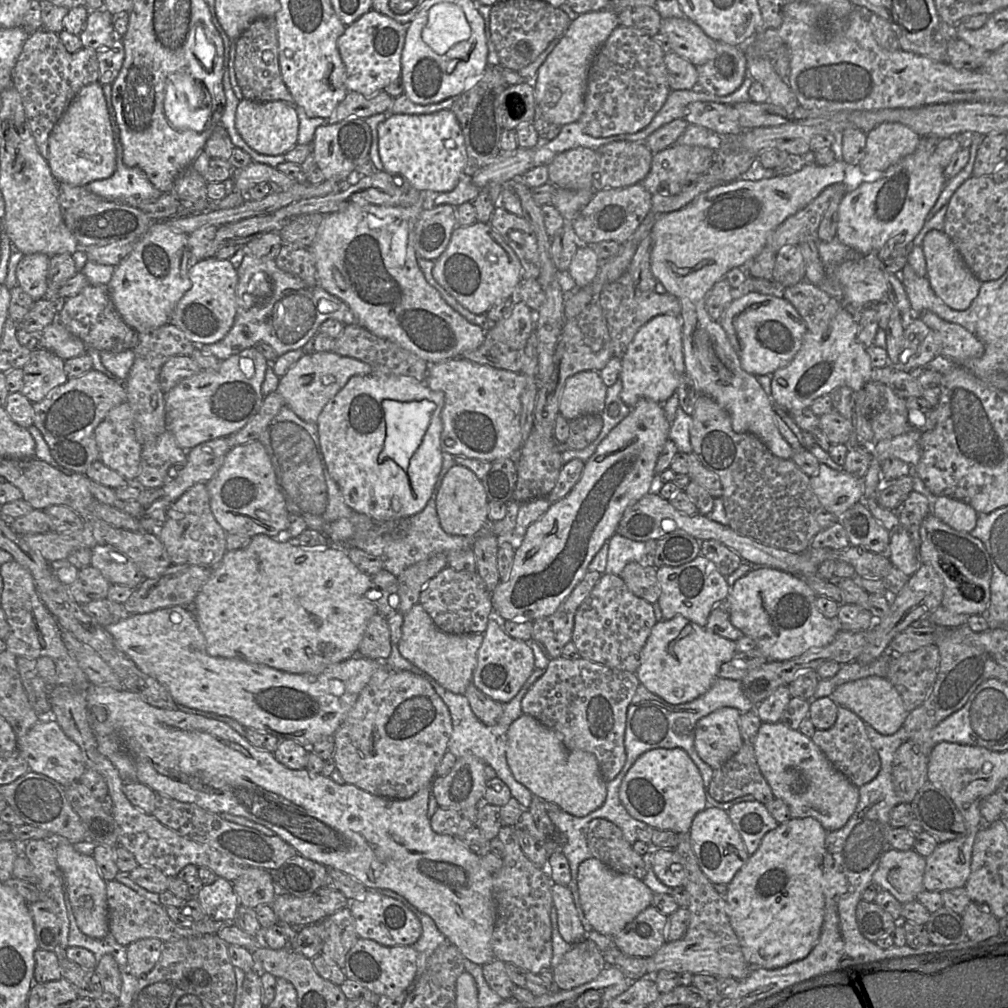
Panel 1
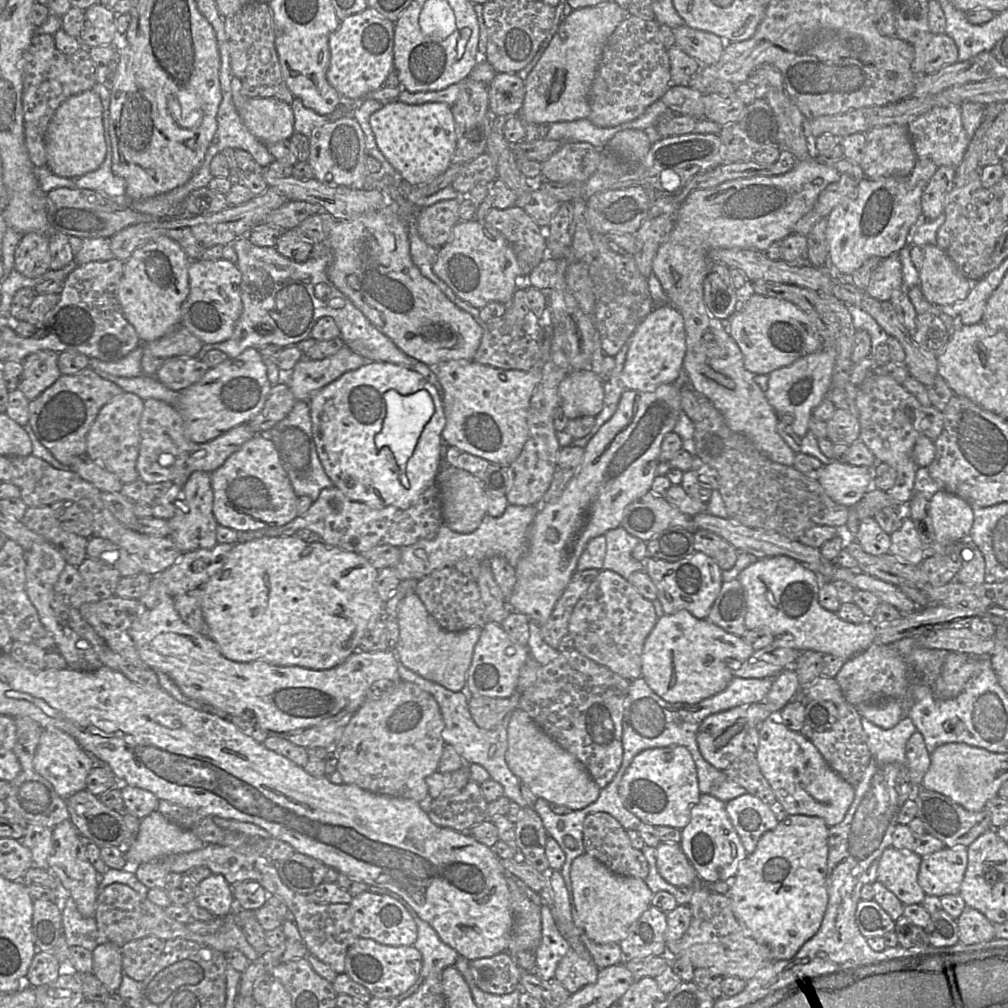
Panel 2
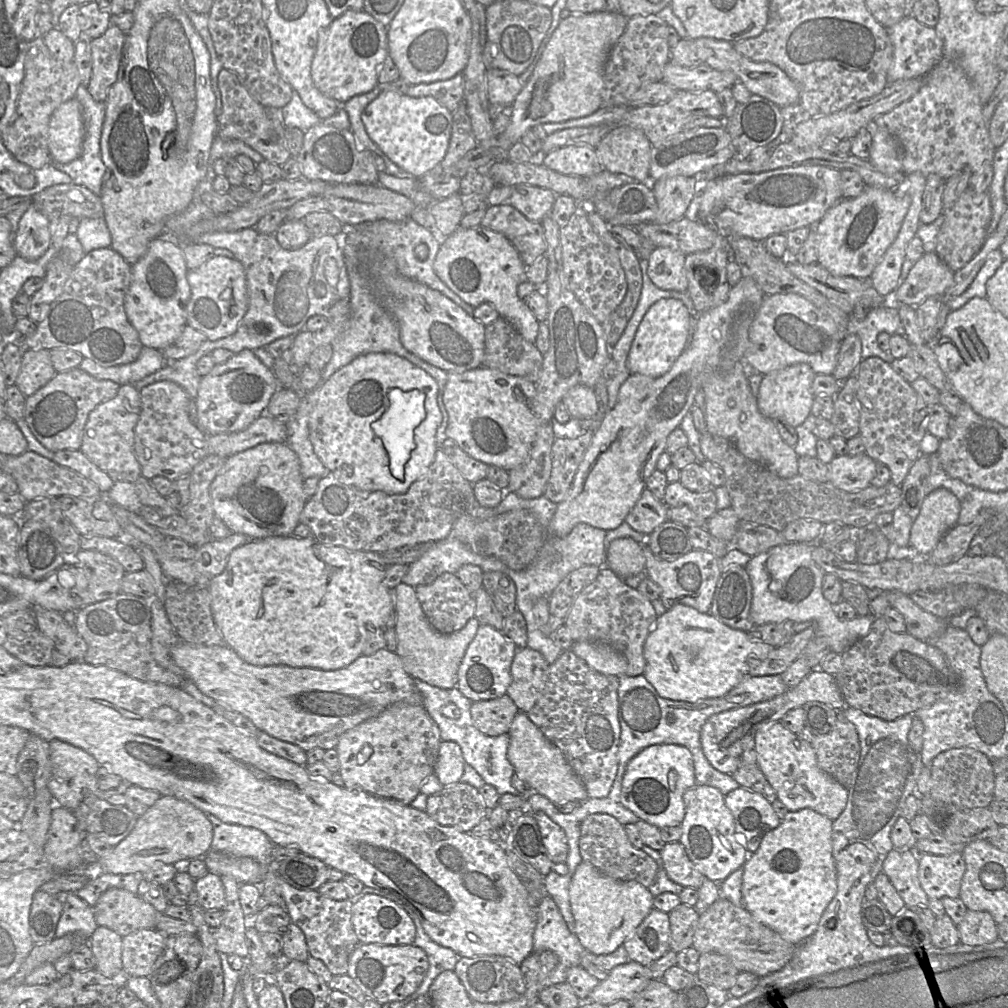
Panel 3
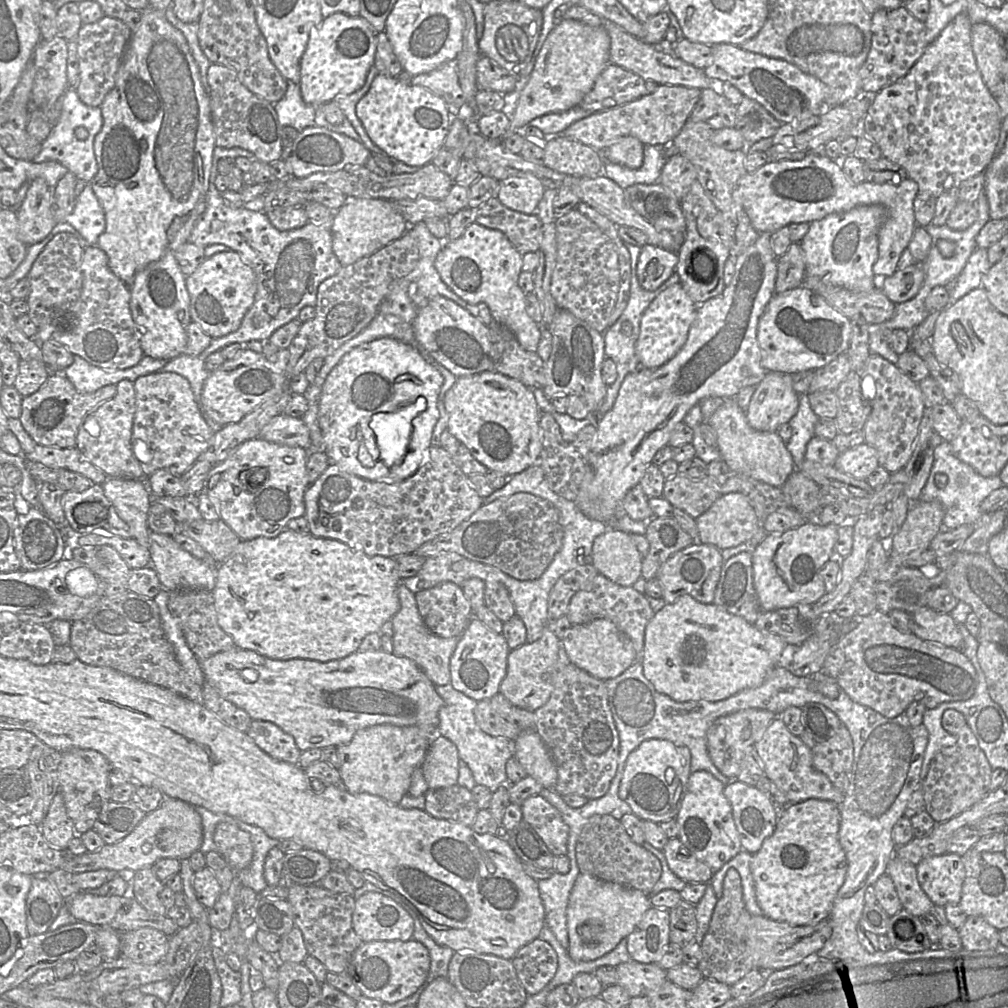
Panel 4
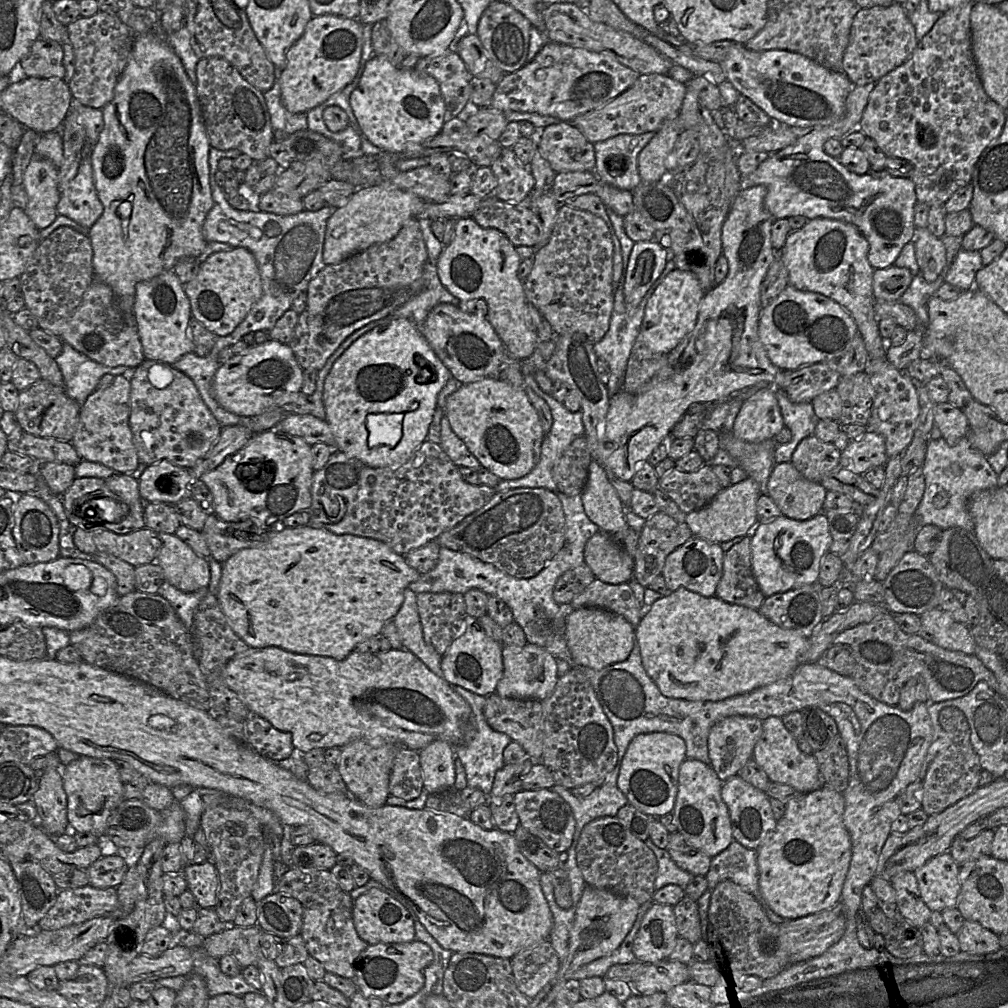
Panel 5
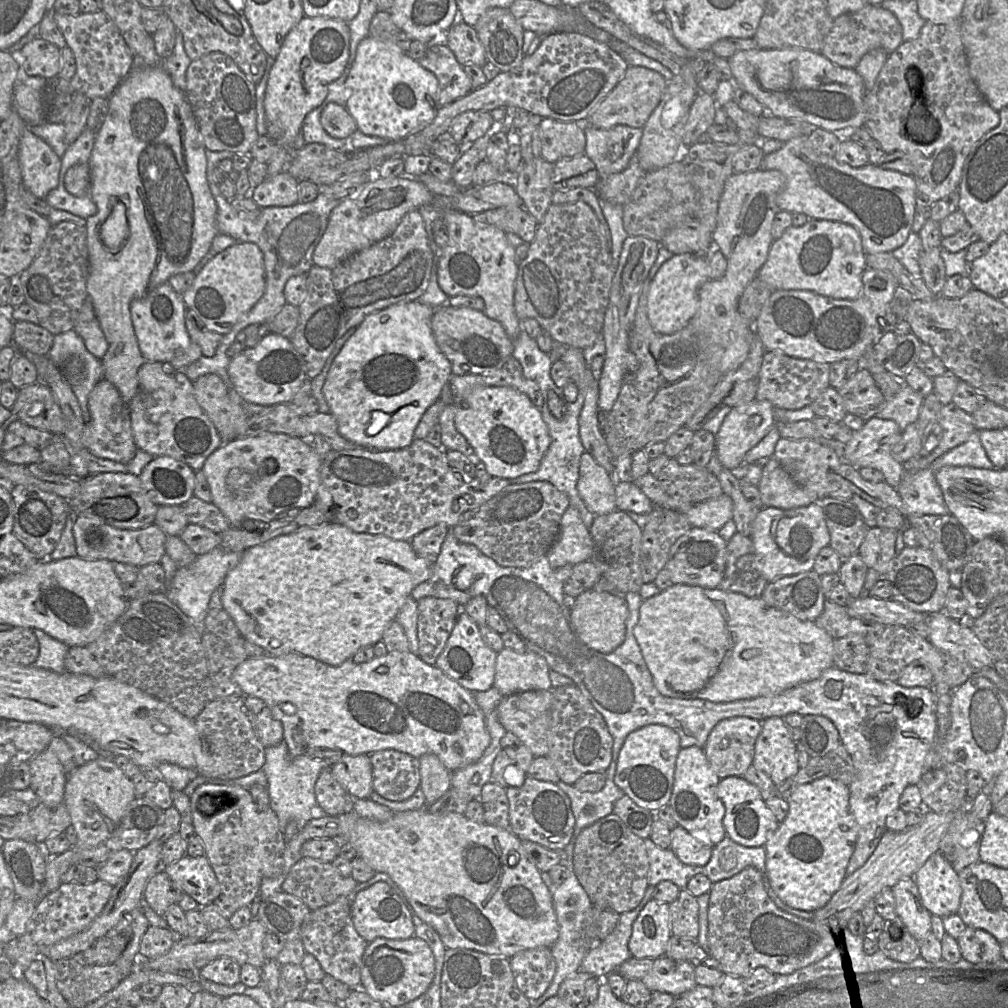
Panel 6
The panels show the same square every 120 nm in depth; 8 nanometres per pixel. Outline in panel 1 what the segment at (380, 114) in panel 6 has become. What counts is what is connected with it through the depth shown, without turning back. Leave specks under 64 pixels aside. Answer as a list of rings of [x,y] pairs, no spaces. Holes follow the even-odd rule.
[[[451,109],[432,114],[389,114],[377,130],[384,171],[400,176],[396,177],[396,186],[407,180],[416,190],[435,193],[449,192],[457,186],[467,154],[461,126]]]

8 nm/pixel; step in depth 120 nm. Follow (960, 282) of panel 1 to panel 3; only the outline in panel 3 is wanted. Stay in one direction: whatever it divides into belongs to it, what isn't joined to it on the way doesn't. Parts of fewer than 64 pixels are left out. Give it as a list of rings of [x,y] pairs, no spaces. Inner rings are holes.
[[[924,252],[922,257],[914,262],[907,278],[899,284],[891,300],[897,304],[908,304],[916,307],[925,299],[934,295],[943,295],[954,284],[954,272],[938,257],[936,252]]]

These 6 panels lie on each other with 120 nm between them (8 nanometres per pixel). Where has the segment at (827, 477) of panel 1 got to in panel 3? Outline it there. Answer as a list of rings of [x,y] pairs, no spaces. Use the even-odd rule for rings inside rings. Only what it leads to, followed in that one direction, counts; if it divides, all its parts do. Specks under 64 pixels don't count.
[[[864,452],[854,456],[835,456],[829,466],[832,485],[846,492],[858,492],[871,484],[871,480],[876,473],[877,462]]]

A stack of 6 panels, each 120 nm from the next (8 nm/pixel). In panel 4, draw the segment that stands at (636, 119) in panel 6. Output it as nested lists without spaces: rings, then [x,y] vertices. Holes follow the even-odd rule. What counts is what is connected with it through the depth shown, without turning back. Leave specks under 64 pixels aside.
[[[658,85],[654,92],[623,105],[595,112],[566,128],[562,135],[602,152],[622,137],[632,136],[644,145],[668,146],[690,119],[701,90],[679,85]]]

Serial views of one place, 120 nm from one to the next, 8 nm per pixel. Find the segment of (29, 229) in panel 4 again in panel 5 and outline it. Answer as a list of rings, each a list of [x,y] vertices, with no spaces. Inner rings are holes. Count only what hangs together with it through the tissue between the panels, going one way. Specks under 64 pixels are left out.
[[[36,153],[25,170],[22,186],[27,193],[28,204],[24,211],[38,230],[50,226],[58,216],[56,209],[60,199],[58,174],[59,169],[51,160]]]

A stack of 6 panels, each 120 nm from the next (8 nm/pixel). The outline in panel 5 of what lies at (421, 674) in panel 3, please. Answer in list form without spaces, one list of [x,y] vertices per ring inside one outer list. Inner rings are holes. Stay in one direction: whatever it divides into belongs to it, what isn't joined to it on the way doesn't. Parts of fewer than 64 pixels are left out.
[[[408,587],[404,591],[404,602],[393,618],[403,648],[416,655],[433,673],[442,676],[442,656],[424,640],[417,606],[417,594]]]

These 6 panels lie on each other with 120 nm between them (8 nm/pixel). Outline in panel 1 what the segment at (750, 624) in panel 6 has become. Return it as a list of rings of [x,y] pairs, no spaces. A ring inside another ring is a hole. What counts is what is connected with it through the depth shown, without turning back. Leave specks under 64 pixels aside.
[[[677,615],[669,620],[658,621],[652,627],[635,674],[645,688],[667,703],[683,704],[706,693],[718,677],[720,666],[735,653],[735,641]]]

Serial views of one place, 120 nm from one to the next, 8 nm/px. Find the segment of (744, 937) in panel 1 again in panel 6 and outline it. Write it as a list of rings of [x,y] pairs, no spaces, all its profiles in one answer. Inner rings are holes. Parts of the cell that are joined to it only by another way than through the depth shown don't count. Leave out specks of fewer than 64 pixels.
[[[825,775],[799,786],[787,798],[788,813],[785,819],[769,835],[766,851],[765,876],[769,888],[789,907],[814,912],[827,904],[840,888],[846,868],[854,852],[858,826],[849,806],[850,790],[846,784]]]

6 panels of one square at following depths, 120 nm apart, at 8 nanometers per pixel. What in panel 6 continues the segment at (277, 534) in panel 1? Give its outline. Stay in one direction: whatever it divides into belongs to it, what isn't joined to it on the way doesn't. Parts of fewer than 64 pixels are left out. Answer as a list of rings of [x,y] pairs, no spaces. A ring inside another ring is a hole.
[[[264,433],[225,441],[206,459],[202,471],[210,487],[212,503],[228,519],[231,527],[241,528],[243,520],[250,519],[263,529],[280,513],[313,504],[320,484],[322,462],[323,458],[312,449],[308,439],[284,433]]]

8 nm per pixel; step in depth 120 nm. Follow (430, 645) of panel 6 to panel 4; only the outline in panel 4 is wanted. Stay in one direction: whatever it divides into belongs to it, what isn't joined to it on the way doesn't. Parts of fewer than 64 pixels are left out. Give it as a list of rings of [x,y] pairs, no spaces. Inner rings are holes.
[[[442,582],[415,597],[425,625],[442,638],[460,637],[473,616],[462,587],[453,582]]]

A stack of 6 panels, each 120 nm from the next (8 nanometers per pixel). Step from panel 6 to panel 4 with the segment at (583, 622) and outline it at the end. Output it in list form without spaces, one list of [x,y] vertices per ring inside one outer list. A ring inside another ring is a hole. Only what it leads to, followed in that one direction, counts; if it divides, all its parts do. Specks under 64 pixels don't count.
[[[605,618],[596,619],[586,624],[572,625],[568,635],[561,641],[561,645],[566,650],[572,664],[604,681],[619,676],[636,661],[636,651],[631,639],[620,631],[612,621]]]

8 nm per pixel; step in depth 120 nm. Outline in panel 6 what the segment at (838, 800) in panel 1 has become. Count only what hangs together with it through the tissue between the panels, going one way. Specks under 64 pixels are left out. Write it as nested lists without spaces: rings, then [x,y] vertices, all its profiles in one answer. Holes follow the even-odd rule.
[[[782,717],[762,721],[752,765],[765,772],[776,786],[799,771],[797,743],[792,739]]]

